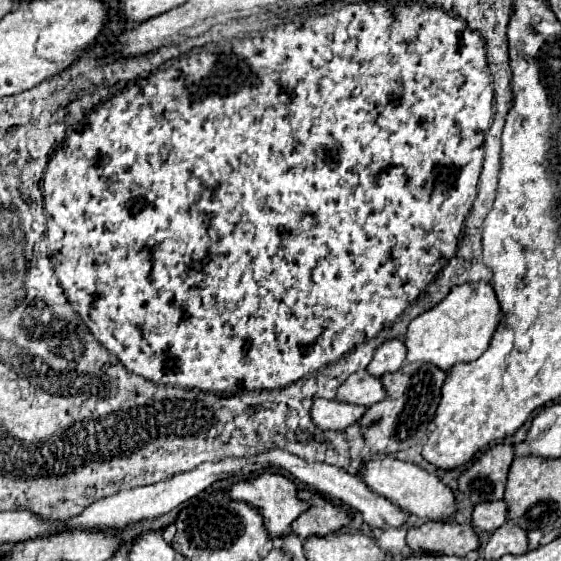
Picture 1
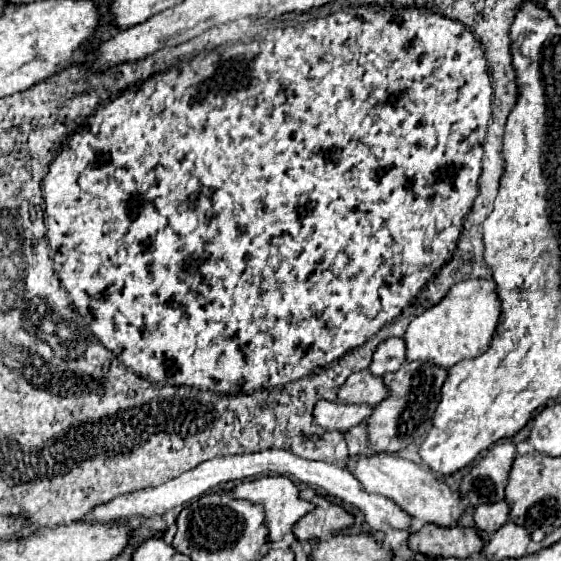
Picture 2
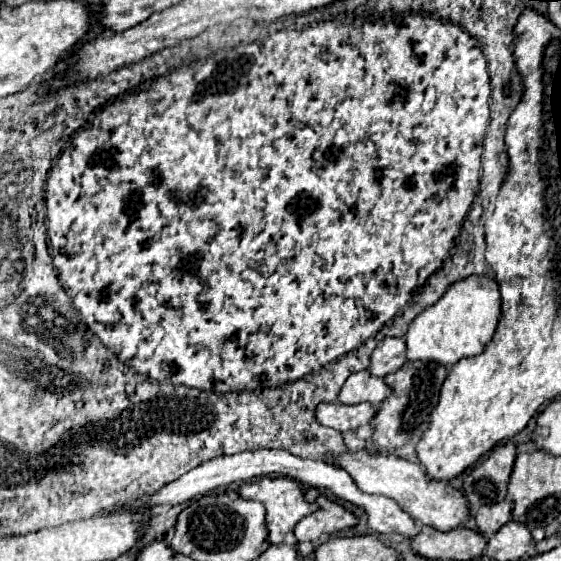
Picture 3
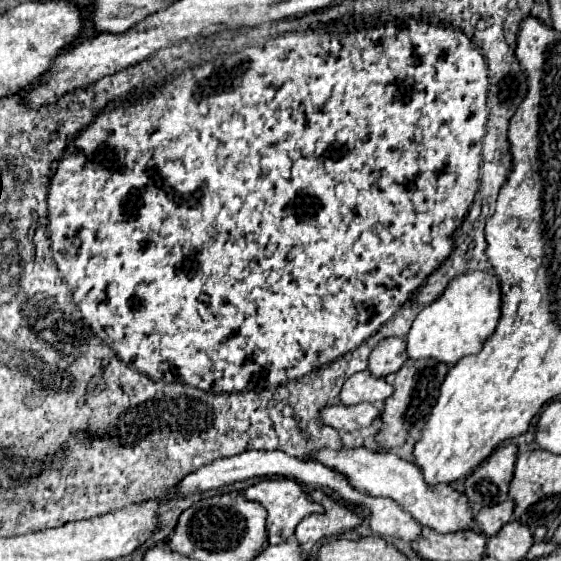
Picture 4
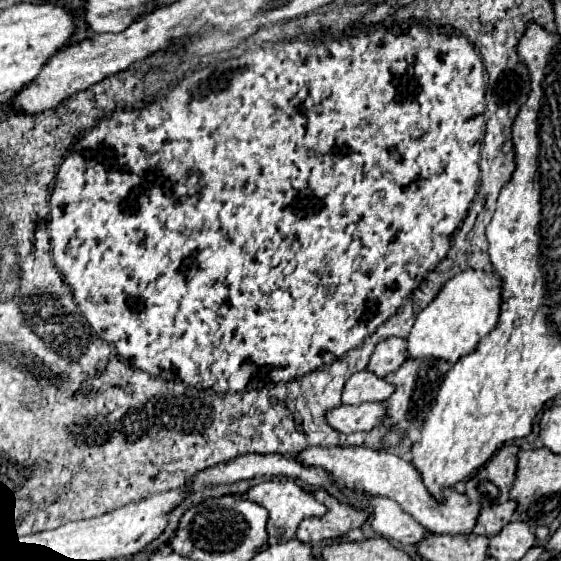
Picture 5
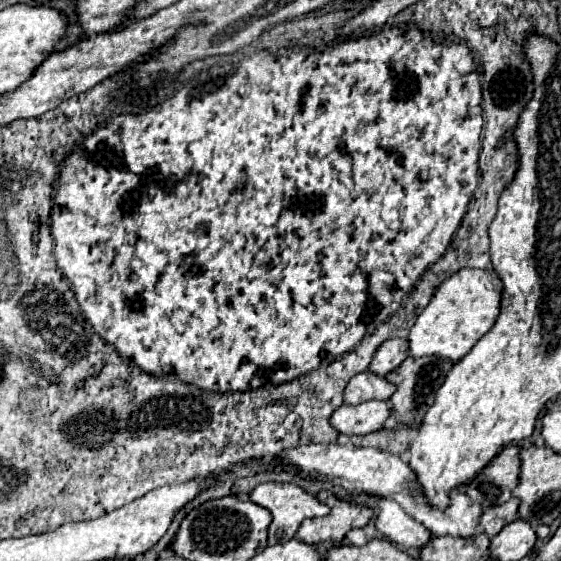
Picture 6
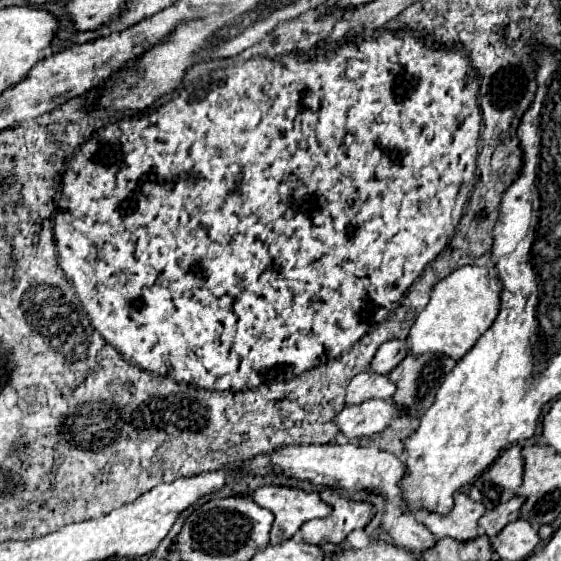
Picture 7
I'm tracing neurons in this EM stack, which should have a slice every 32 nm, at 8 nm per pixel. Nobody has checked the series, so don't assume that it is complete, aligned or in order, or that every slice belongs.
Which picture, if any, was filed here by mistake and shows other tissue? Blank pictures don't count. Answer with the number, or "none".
none

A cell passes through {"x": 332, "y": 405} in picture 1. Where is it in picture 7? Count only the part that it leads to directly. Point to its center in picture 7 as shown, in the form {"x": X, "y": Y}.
{"x": 370, "y": 419}

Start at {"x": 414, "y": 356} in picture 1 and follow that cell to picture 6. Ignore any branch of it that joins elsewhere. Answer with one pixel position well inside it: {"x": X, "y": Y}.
{"x": 466, "y": 308}

